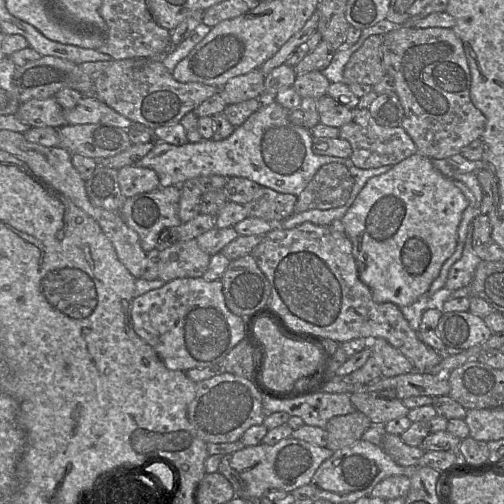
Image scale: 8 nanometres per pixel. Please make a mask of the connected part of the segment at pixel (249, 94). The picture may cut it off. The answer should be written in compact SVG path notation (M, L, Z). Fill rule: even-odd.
M261 69L231 78L222 88L222 96L228 104L236 104L250 99L264 102L264 75Z

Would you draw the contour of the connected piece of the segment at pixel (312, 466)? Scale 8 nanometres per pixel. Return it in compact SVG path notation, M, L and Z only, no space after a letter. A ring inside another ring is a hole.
M289 437L274 445L260 443L256 446L245 446L231 454L230 465L244 481L249 495L260 499L270 491L291 493L299 487L310 484L317 469L333 453L327 447Z

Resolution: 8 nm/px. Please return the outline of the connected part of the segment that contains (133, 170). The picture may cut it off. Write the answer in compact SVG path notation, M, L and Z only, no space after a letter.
M136 164L118 170L118 183L126 198L153 191L160 186L159 177L153 169Z

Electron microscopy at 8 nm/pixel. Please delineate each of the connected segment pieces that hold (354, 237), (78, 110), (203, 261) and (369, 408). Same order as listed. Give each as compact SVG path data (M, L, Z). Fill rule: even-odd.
M416 153L367 181L342 222L353 246L359 277L369 287L375 302L406 307L429 291L444 262L456 249L458 227L468 205L468 199L453 181L422 154Z
M85 94L71 109L63 109L65 124L103 124L123 128L139 125L125 116L119 114L92 94Z
M196 239L177 241L159 250L159 279L165 282L177 278L202 277L211 258L199 247Z
M355 391L350 394L350 401L357 411L365 414L375 425L407 416L409 409L398 399L385 399L371 395L365 391Z

